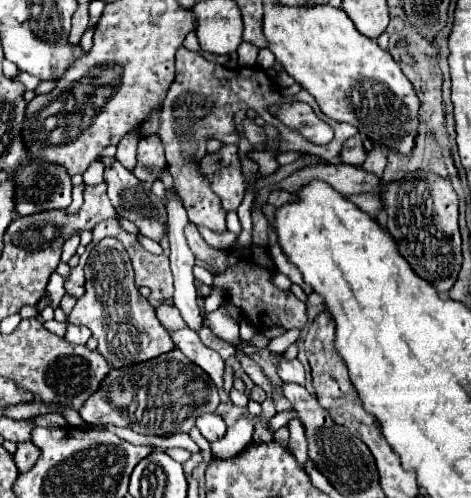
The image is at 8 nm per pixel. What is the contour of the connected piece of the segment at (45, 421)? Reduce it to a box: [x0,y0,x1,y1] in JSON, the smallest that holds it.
[30,413,67,427]

